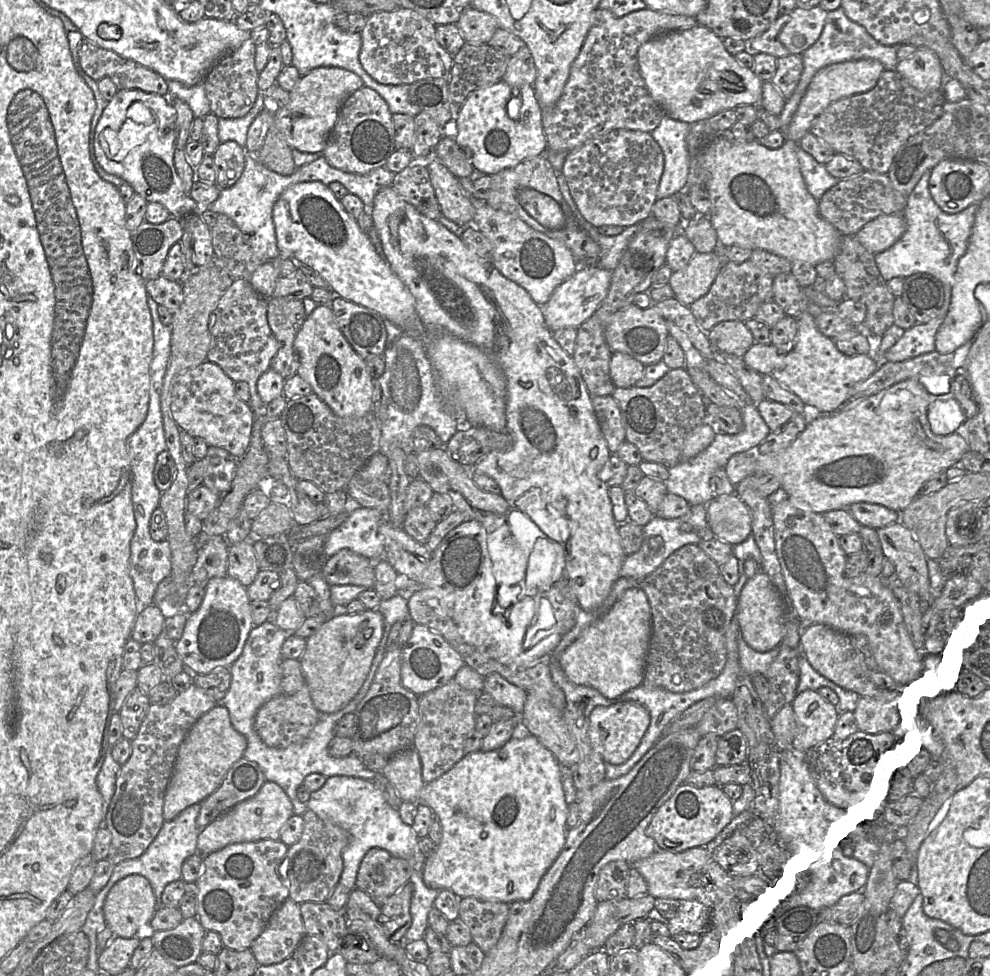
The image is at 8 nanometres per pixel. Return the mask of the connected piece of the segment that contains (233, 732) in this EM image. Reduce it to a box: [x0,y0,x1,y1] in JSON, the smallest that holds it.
[163,703,247,821]

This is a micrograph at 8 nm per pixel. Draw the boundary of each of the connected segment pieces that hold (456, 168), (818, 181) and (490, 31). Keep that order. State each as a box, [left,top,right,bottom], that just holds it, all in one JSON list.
[[435,136,473,178],[797,146,839,201],[456,7,499,44]]

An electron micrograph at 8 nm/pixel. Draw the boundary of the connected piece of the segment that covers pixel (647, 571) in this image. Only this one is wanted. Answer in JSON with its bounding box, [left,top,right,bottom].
[620,516,702,583]

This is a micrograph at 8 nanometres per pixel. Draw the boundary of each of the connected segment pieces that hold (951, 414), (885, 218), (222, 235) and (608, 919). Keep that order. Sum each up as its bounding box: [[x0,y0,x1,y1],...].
[[928,399,966,435],[854,212,905,255],[210,214,264,279],[581,894,656,950]]

